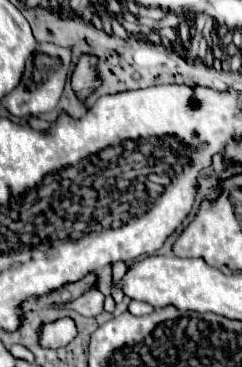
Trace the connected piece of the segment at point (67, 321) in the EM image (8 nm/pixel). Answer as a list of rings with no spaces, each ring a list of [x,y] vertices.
[[[60,317],[50,323],[40,325],[40,347],[58,349],[66,347],[78,335],[76,323],[70,317]]]

